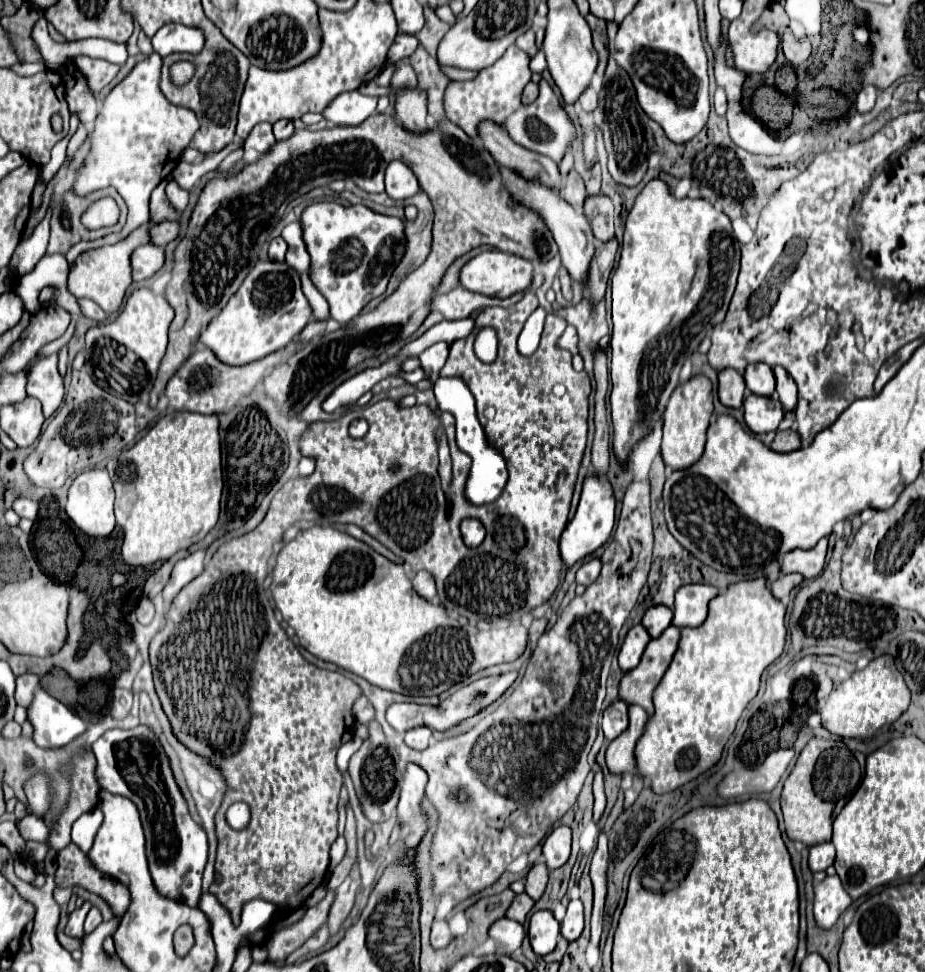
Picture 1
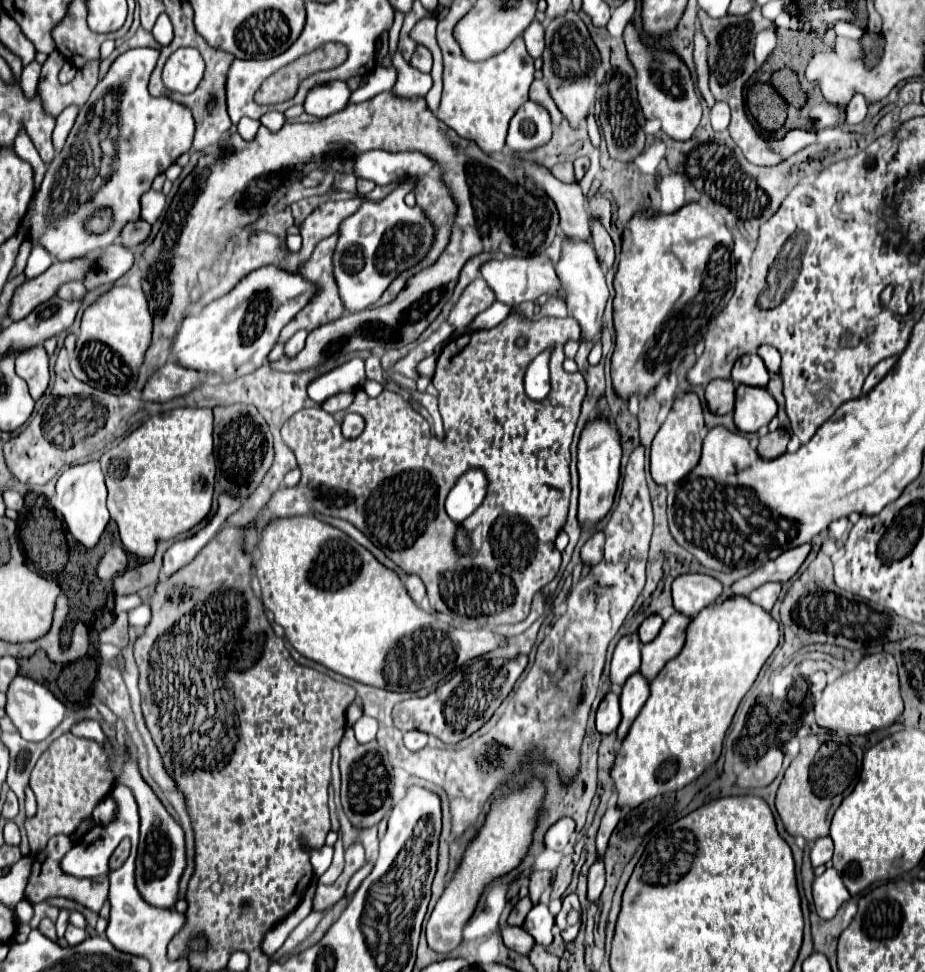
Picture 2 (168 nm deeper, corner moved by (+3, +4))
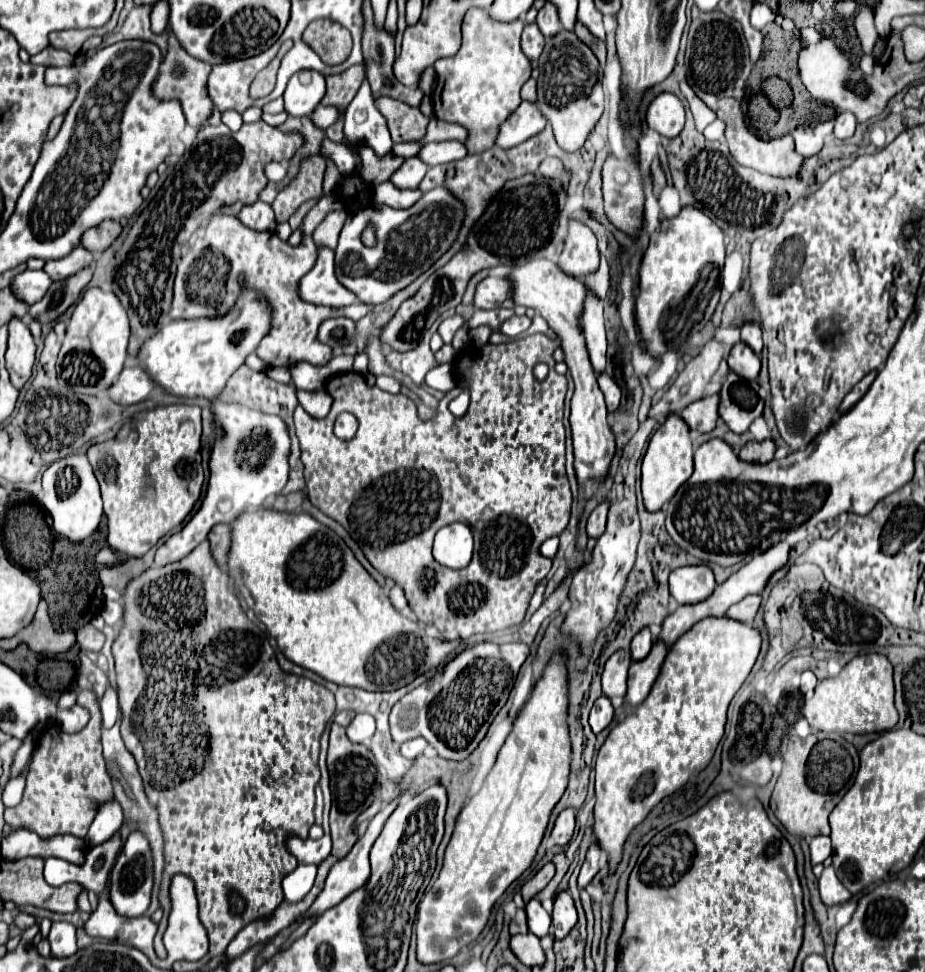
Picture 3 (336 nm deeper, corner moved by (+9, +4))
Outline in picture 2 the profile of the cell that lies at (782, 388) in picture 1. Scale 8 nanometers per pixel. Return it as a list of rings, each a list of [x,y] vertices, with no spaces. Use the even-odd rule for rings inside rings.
[[[764,346],[764,348],[758,348],[758,354],[764,360],[764,364],[766,364],[770,374],[778,374],[780,372],[780,352],[776,348]]]

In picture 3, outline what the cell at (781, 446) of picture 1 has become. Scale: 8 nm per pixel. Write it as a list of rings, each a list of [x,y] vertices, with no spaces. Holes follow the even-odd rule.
[[[764,440],[764,442],[748,442],[738,458],[744,460],[744,462],[754,462],[754,464],[764,464],[764,462],[770,462],[774,458],[774,452],[776,452],[776,446],[772,440]]]

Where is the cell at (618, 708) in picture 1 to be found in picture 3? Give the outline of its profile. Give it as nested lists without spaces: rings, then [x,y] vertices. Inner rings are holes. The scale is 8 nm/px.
[[[600,696],[594,702],[592,710],[590,710],[590,726],[592,726],[592,732],[594,734],[602,732],[612,722],[612,718],[614,718],[614,708],[612,708],[610,700],[606,696]]]

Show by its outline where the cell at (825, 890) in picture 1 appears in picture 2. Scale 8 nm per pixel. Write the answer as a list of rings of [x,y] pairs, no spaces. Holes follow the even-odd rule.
[[[828,866],[826,872],[814,880],[812,894],[814,894],[816,912],[824,920],[834,918],[836,912],[838,912],[838,908],[850,898],[850,894],[844,888],[838,872],[832,866]]]

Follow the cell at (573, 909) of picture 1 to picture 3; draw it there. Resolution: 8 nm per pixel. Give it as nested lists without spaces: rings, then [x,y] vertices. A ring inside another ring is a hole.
[[[558,892],[554,910],[552,910],[552,926],[554,926],[554,936],[556,940],[562,940],[568,936],[568,932],[576,924],[576,908],[568,892]]]

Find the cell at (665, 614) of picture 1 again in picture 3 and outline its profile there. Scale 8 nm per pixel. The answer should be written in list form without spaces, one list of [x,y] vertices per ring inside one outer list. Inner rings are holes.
[[[644,628],[644,632],[638,632],[634,638],[632,638],[632,644],[630,644],[630,656],[632,660],[642,660],[648,656],[652,648],[652,636],[650,636],[650,630]]]

